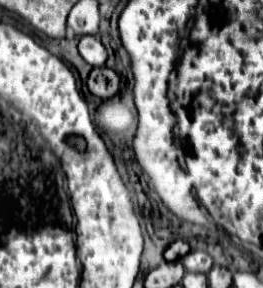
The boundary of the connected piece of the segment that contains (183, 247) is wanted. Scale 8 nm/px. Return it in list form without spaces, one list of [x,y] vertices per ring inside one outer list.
[[[177,240],[177,242],[173,242],[173,244],[165,250],[164,258],[167,262],[175,262],[175,260],[183,258],[187,252],[189,252],[189,246],[187,246],[183,240]]]

